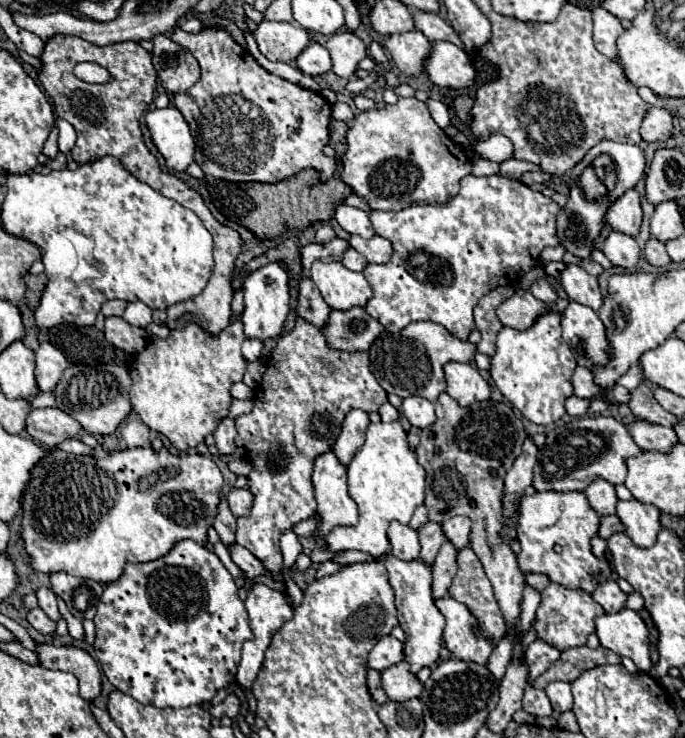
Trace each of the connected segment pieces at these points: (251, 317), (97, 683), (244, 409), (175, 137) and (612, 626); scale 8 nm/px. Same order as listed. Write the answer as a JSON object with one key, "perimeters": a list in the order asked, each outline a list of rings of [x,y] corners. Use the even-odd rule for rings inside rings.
{"perimeters":[[[[269,263],[261,269],[257,269],[255,273],[251,273],[247,277],[247,281],[243,283],[243,313],[241,313],[241,321],[243,321],[243,331],[247,339],[271,339],[271,337],[279,337],[285,325],[285,317],[289,313],[289,277],[283,265],[279,263]]],[[[37,645],[41,665],[47,669],[69,671],[79,679],[79,695],[85,701],[95,701],[101,695],[101,671],[95,659],[75,645]]],[[[233,399],[231,409],[229,409],[229,417],[235,419],[235,417],[239,417],[239,415],[243,415],[243,413],[249,413],[251,409],[253,409],[253,399],[245,399],[245,401]]],[[[175,107],[155,109],[145,115],[151,141],[165,159],[165,165],[177,173],[193,161],[195,143],[183,115]]],[[[621,609],[613,615],[605,613],[595,619],[595,627],[597,637],[605,649],[611,649],[621,657],[633,659],[641,674],[651,671],[647,639],[649,631],[635,611]]]]}

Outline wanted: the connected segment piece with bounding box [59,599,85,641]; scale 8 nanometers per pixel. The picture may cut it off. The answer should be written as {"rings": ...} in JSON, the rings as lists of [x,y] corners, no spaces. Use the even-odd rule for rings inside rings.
{"rings":[[[59,599],[59,611],[61,611],[61,617],[67,621],[69,635],[71,635],[73,639],[77,639],[77,641],[85,641],[85,633],[83,633],[83,625],[81,625],[81,621],[79,621],[77,617],[71,615],[71,611],[67,609],[67,605],[65,605],[63,599]]]}

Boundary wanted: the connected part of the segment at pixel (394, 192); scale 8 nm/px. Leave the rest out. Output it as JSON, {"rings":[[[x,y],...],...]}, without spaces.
{"rings":[[[415,97],[399,99],[395,105],[387,105],[383,109],[363,111],[349,123],[341,179],[373,211],[401,211],[411,203],[445,203],[459,193],[459,183],[469,173],[471,161],[467,155],[437,127],[427,105]]]}

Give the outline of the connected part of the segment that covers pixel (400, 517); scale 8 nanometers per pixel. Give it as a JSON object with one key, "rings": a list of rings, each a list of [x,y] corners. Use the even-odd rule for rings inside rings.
{"rings":[[[397,421],[371,423],[365,433],[365,441],[347,467],[349,471],[349,495],[359,507],[359,523],[349,527],[333,527],[325,537],[329,551],[359,549],[373,557],[381,557],[389,551],[387,527],[391,521],[409,523],[415,507],[425,499],[425,473],[417,463],[415,453],[407,445],[407,433]]]}

